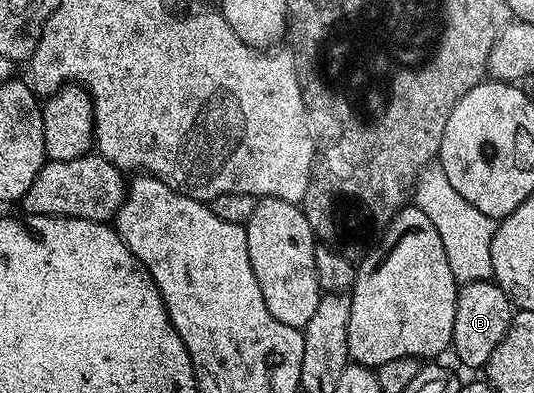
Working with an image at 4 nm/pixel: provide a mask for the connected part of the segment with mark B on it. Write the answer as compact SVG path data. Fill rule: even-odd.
M496 281L467 282L458 289L451 354L465 366L488 367L491 352L499 348L513 322L515 307Z

